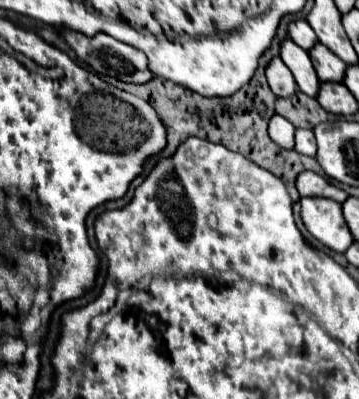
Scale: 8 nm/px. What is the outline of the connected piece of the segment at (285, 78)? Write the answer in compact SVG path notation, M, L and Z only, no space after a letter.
M273 58L267 66L267 82L277 98L289 98L297 92L297 82L281 58Z

